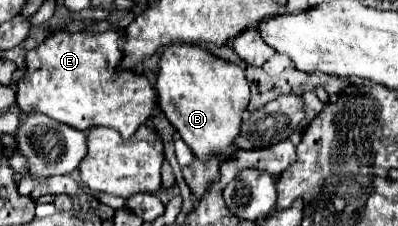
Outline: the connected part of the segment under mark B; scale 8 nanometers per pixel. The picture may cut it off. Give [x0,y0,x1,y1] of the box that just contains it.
[155,46,251,162]

